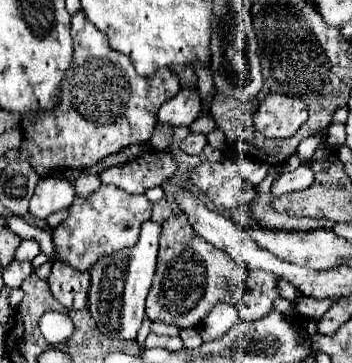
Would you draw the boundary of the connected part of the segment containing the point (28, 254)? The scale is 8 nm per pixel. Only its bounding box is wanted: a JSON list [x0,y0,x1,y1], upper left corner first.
[16,239,40,261]

